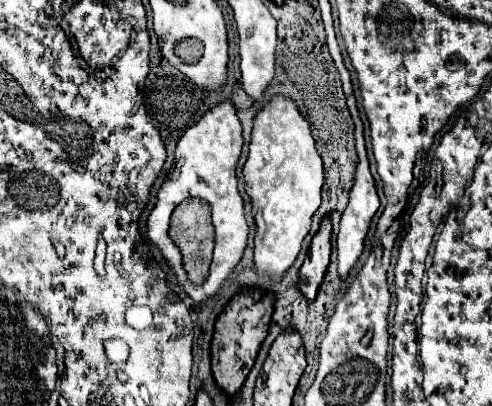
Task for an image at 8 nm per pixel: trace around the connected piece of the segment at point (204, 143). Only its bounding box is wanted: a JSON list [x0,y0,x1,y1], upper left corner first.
[147,100,247,304]

